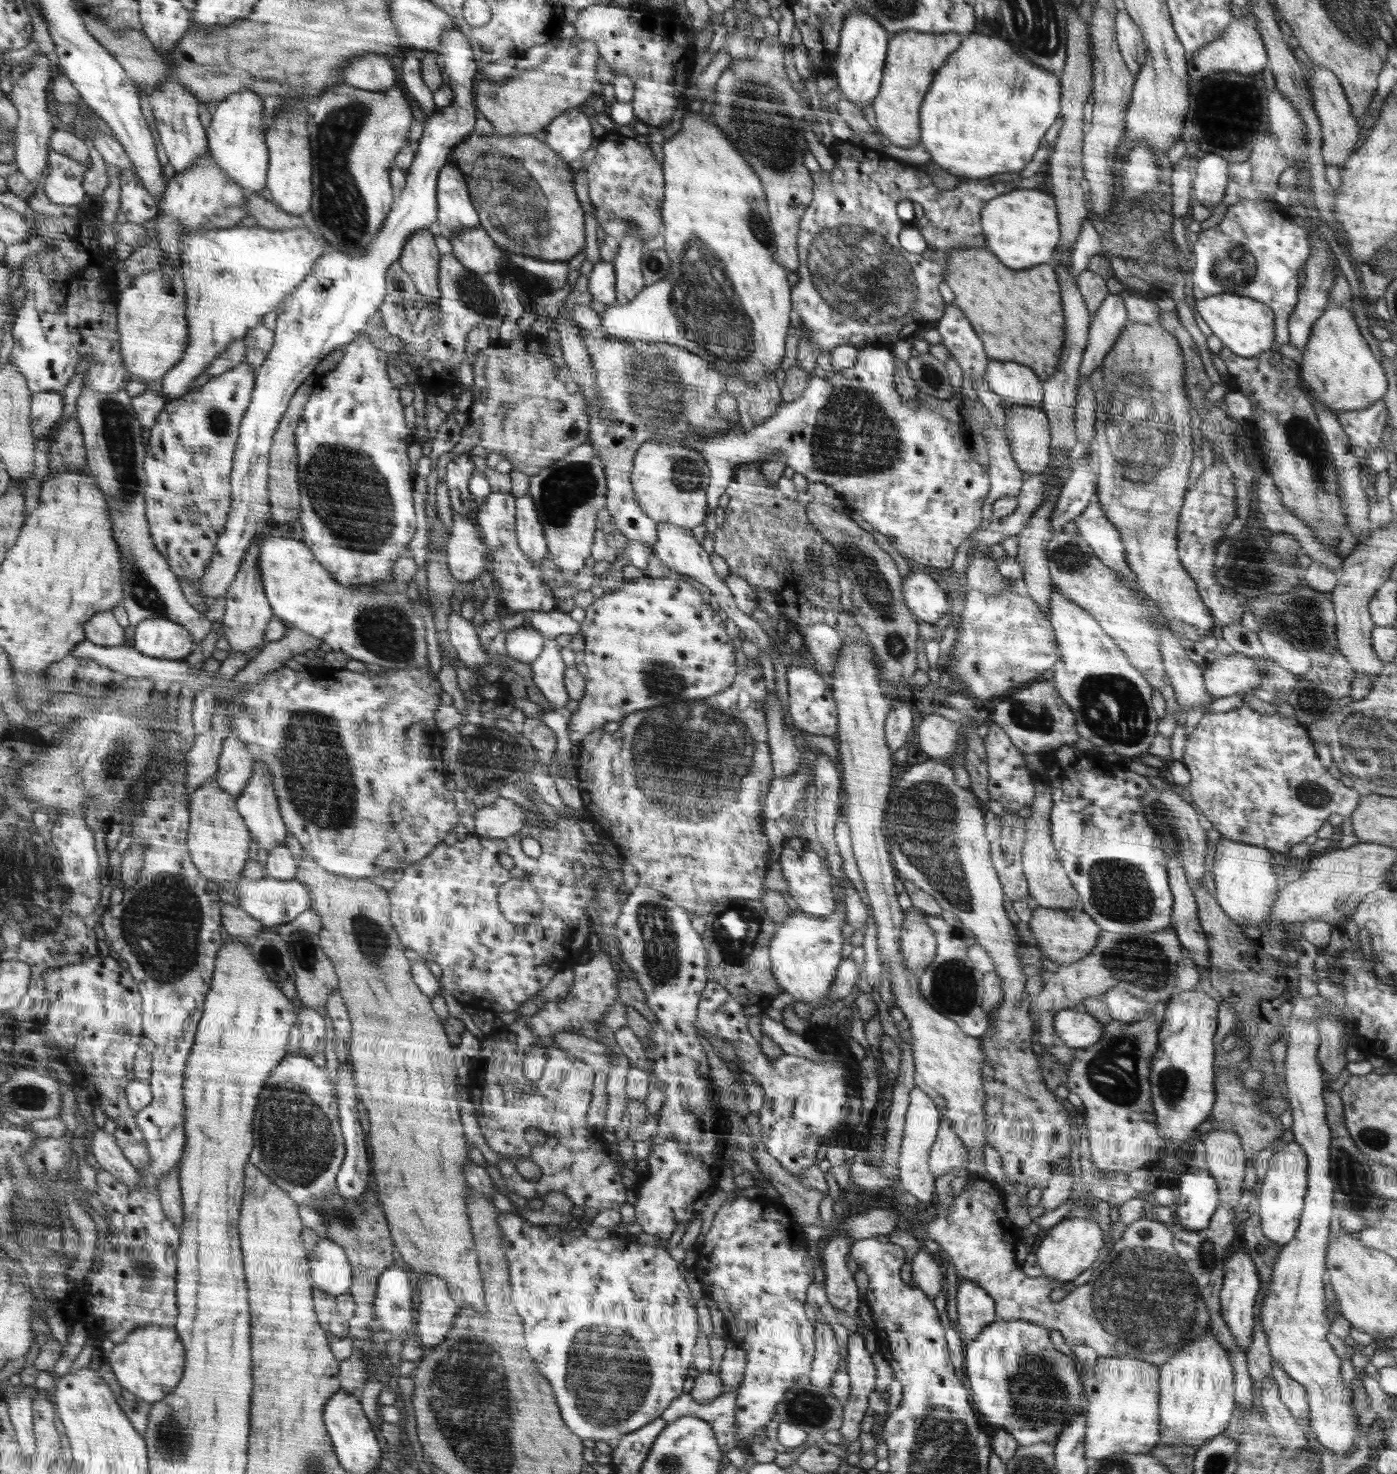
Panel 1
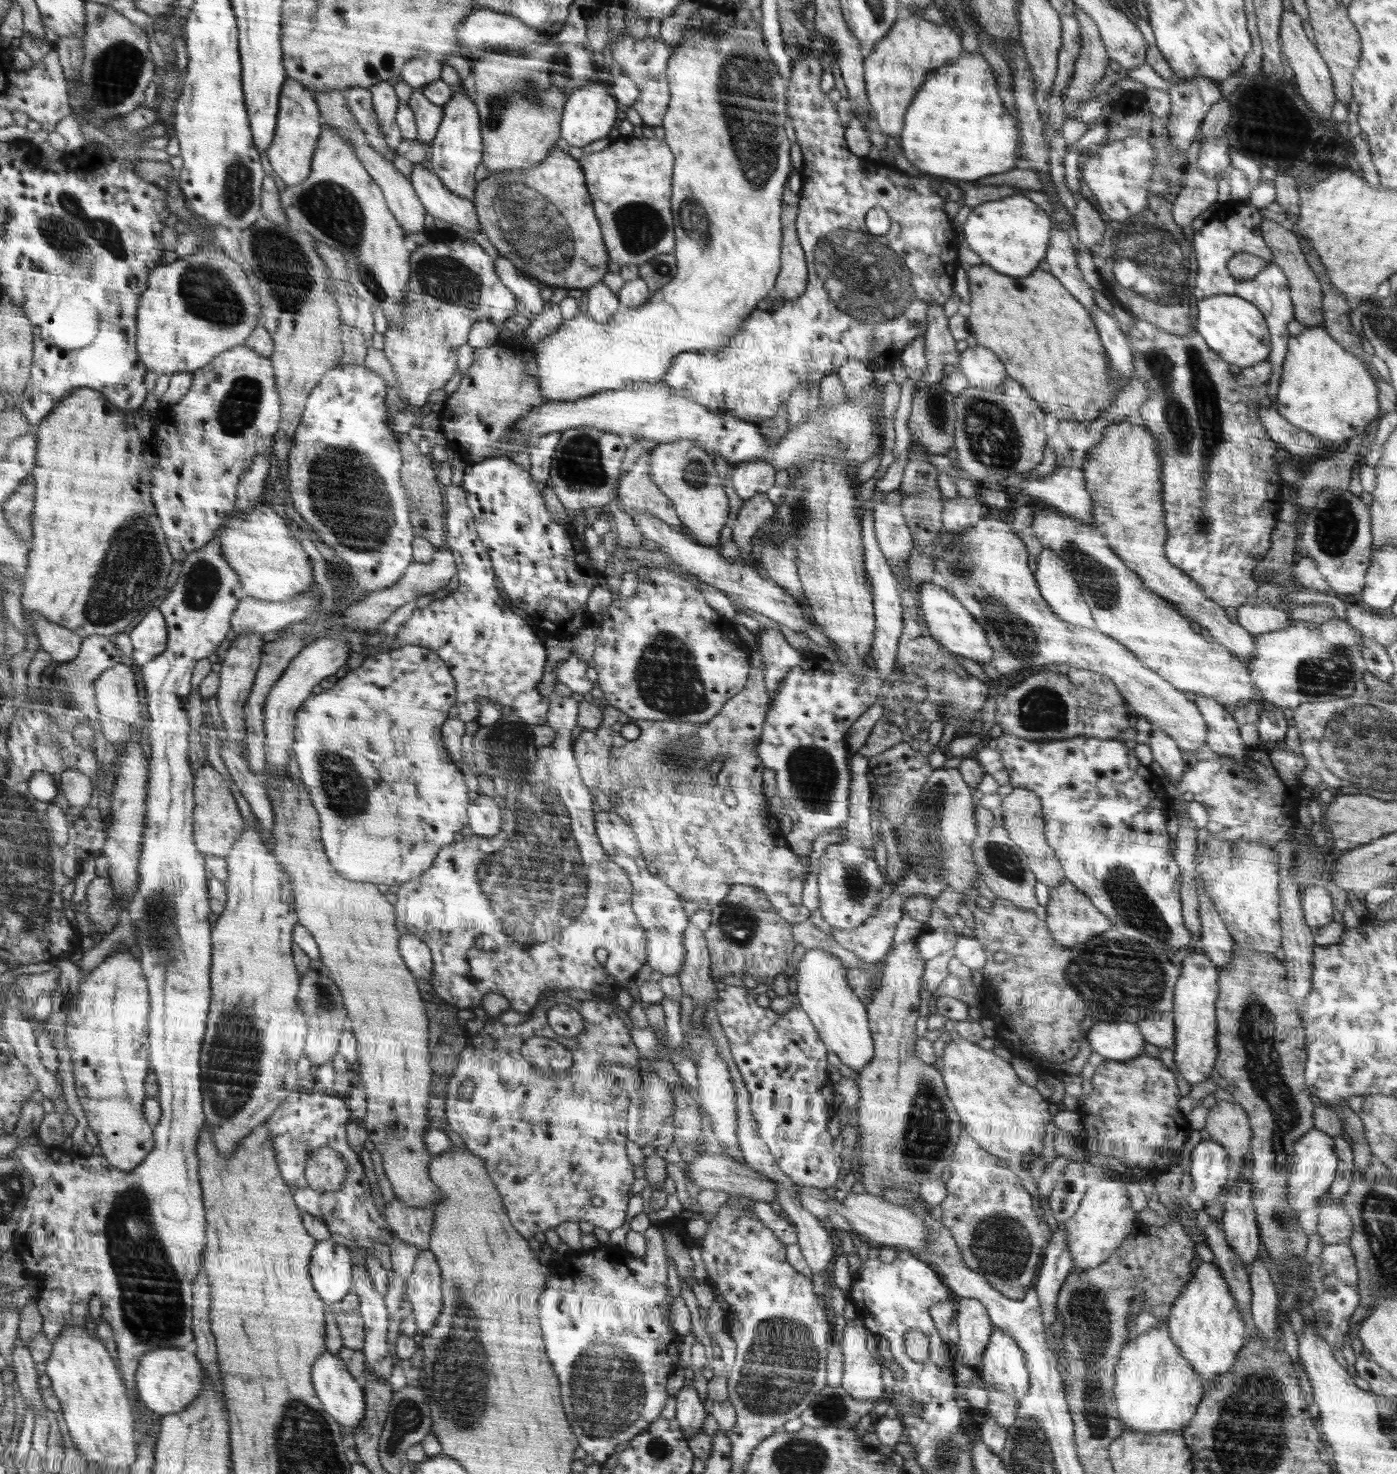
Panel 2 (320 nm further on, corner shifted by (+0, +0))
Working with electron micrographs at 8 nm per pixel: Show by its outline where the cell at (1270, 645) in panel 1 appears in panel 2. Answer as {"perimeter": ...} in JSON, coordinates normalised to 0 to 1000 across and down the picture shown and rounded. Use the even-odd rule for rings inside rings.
{"perimeter":[[[892,409],[885,412],[885,422],[897,431],[903,431],[905,429],[921,426],[925,420],[923,416],[915,413],[913,410],[903,409],[898,411]]]}

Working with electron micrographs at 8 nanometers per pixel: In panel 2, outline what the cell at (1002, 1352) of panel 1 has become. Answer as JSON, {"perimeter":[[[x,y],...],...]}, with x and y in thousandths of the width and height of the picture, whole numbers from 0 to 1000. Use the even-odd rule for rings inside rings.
{"perimeter":[[[712,900],[709,910],[704,919],[704,924],[699,927],[701,936],[706,941],[720,945],[730,949],[738,944],[737,929],[735,928],[734,918],[729,912],[717,901]]]}

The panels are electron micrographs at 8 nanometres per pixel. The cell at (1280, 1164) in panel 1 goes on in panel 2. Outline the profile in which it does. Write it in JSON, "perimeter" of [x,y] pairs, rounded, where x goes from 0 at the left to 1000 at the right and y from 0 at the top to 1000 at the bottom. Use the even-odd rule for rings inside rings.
{"perimeter":[[[939,765],[926,775],[926,784],[922,796],[922,817],[931,823],[936,820],[943,819],[951,809],[957,794],[958,785],[954,771]]]}

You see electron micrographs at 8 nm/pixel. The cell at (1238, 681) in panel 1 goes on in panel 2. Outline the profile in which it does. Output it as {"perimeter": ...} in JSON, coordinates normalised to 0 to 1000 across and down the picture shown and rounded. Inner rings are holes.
{"perimeter":[[[957,419],[943,425],[935,421],[925,421],[921,426],[898,431],[898,443],[892,452],[903,476],[923,484],[931,478],[953,476],[969,471],[971,463],[976,459],[974,438],[974,429]]]}

